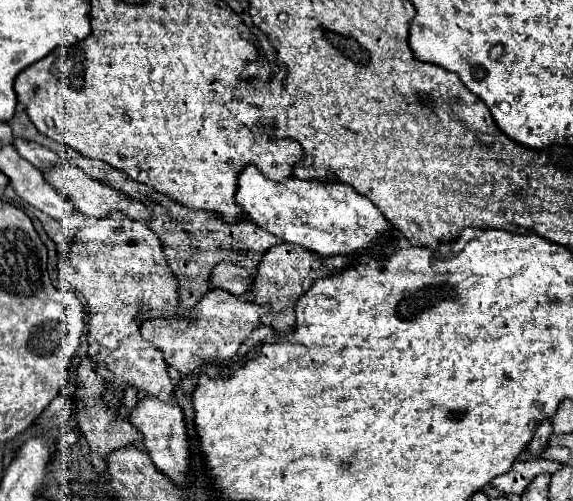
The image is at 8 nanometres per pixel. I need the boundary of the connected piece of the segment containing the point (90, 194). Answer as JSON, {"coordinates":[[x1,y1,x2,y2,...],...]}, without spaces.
{"coordinates":[[69,162,63,164,63,166,55,166,53,170,43,172,43,174,45,174,45,178,47,178,51,184,57,186,57,190,59,190,63,196,69,196,69,200,77,202,79,212,83,212,85,216,91,216,91,218,97,218,97,220,99,220,99,218,111,216,113,212,121,212,121,214,127,216,129,220,143,222,143,224,147,224,147,226,151,226,151,222,153,222,153,218,151,218,151,208,149,208,149,206,145,206,143,202,139,202,139,200,135,200,135,198,129,198,127,194,111,188,109,184,103,184,103,182,91,178,87,172,83,172,83,170,77,168,77,166,71,166]]}

